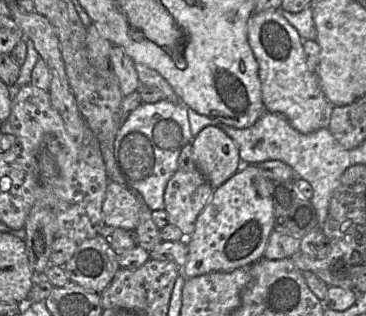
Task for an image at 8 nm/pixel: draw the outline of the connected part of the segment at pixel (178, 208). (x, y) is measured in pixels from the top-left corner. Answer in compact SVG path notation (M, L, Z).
M197 168L190 171L177 169L164 191L168 223L177 226L184 237L191 236L196 219L211 199L214 189Z

